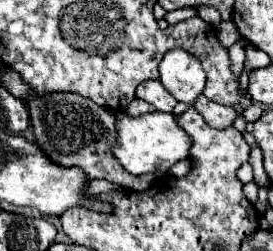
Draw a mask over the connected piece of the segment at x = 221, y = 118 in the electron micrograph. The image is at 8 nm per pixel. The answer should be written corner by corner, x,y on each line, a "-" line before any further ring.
204,94
198,96
192,106
206,120
206,124
208,126
214,126
214,128
228,128
228,126
232,126
232,122
238,116
230,106
216,104
216,102
208,100

